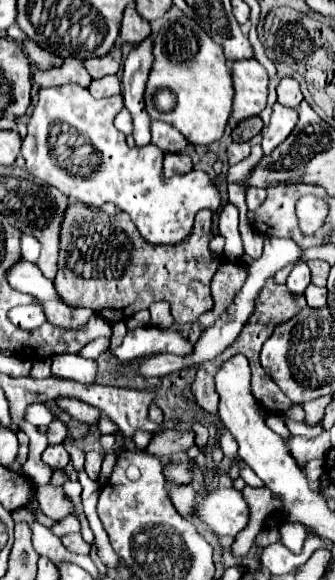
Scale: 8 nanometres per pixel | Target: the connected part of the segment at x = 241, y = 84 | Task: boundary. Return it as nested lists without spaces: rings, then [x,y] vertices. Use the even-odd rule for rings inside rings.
[[[244,59],[232,63],[234,77],[234,109],[232,119],[236,123],[256,117],[266,107],[268,97],[268,73],[256,59]]]

